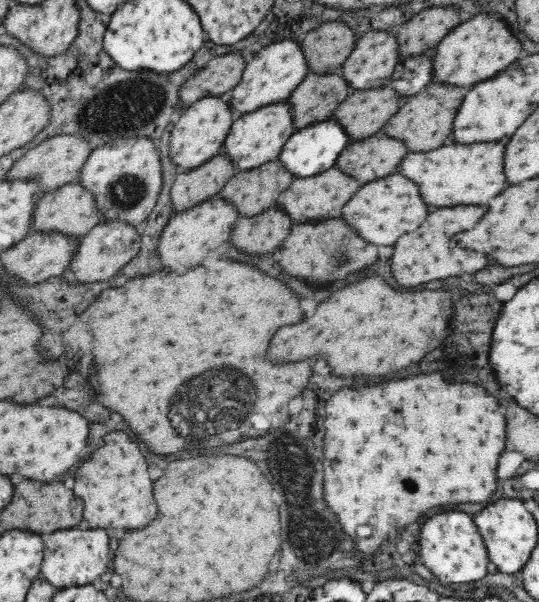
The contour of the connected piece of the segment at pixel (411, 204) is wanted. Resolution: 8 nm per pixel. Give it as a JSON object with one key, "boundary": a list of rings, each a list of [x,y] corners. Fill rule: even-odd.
{"boundary":[[[389,174],[365,184],[343,208],[343,218],[347,224],[353,226],[367,242],[373,242],[377,246],[393,246],[399,236],[419,228],[427,214],[429,210],[419,194],[417,184],[401,174]]]}

